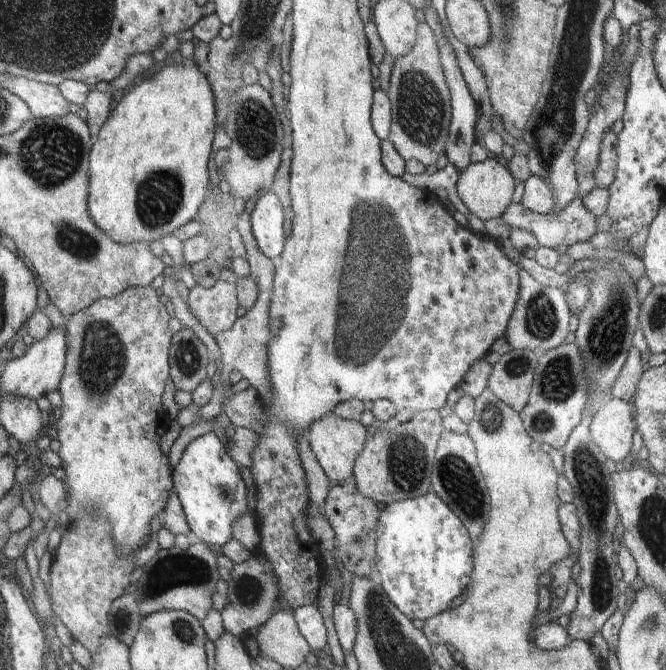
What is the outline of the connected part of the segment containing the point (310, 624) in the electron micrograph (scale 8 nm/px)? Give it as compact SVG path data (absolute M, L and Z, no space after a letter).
M306 605L295 607L292 611L304 640L308 642L310 648L318 650L322 654L328 644L328 630L326 630L320 610L316 605Z

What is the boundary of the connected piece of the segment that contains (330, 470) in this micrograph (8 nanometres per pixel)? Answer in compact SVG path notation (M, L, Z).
M330 412L311 424L307 433L307 440L316 460L330 481L336 480L336 482L345 483L353 480L354 462L356 462L358 454L364 450L364 443L366 442L366 427L360 421L340 418Z

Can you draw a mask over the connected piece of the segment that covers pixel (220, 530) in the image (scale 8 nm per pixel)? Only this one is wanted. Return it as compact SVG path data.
M214 432L190 442L180 462L173 468L173 488L180 498L193 536L199 542L208 546L224 546L228 540L234 539L232 525L235 520L244 514L253 514L248 506L247 488L239 468Z

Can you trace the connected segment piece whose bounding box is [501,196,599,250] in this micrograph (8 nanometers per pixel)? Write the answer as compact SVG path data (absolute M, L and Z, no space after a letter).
M578 196L564 206L560 212L556 212L556 214L543 215L524 208L521 203L512 203L506 208L506 212L501 217L510 224L510 227L519 228L520 230L534 234L534 238L538 240L542 247L554 250L558 246L562 246L562 244L570 247L572 244L576 244L576 242L599 240L596 216L588 212L588 208L582 204L581 197Z

